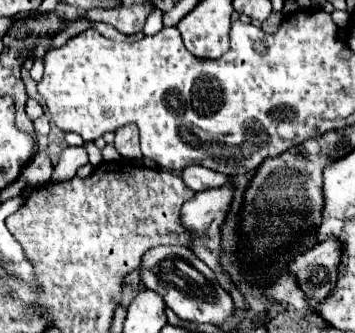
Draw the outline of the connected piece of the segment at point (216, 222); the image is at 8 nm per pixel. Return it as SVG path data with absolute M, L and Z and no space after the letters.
M224 185L224 187L218 187L218 189L208 189L208 191L196 193L182 207L182 225L190 231L190 235L194 239L194 253L196 253L196 257L202 259L214 271L218 283L231 295L235 306L238 309L242 309L242 311L248 311L248 303L244 301L244 297L235 287L230 275L220 267L220 251L222 251L222 247L220 247L220 225L224 223L226 213L230 211L232 199L234 199L234 187L232 185Z

